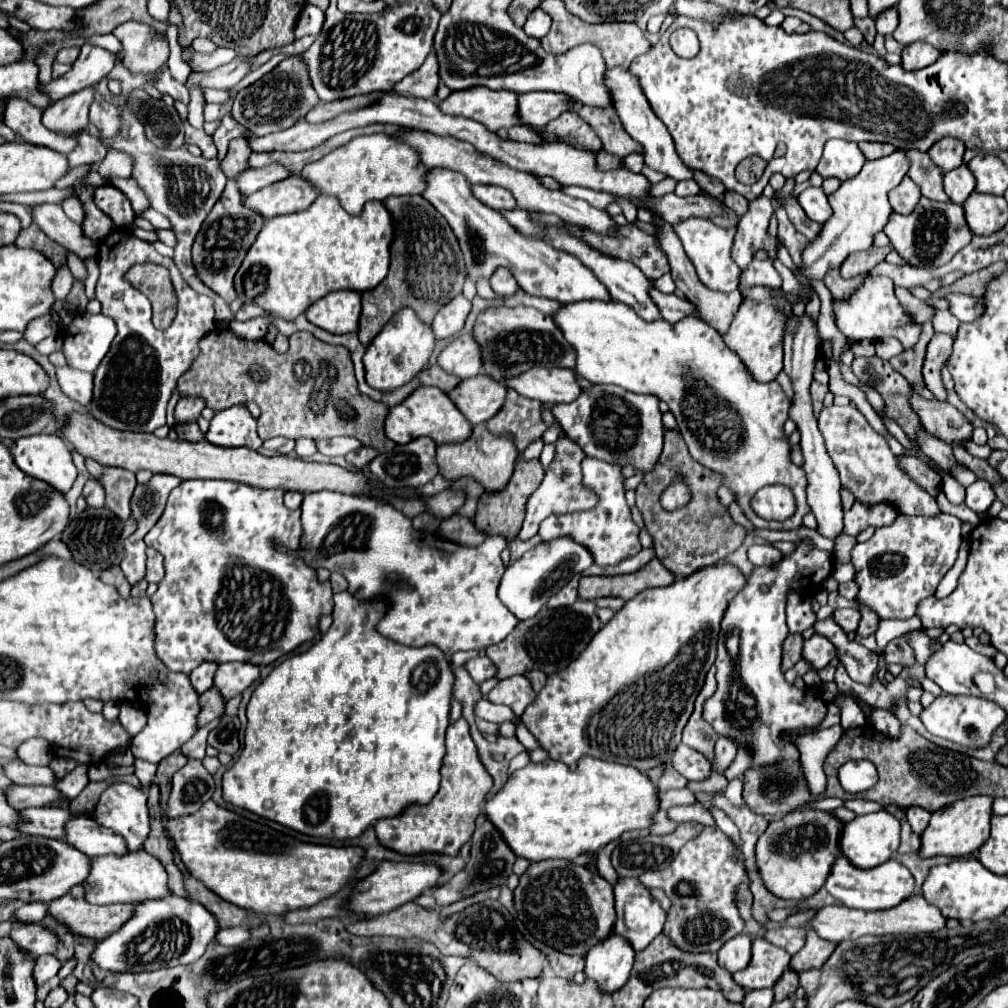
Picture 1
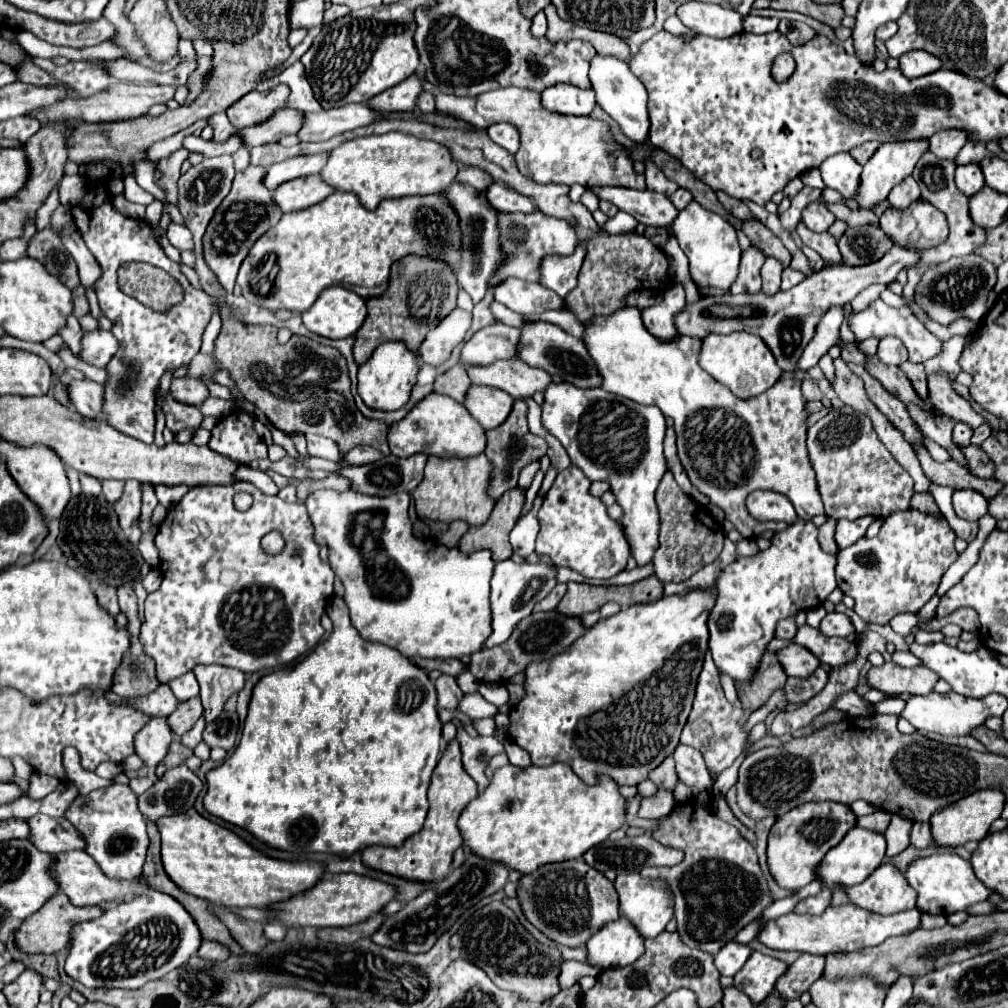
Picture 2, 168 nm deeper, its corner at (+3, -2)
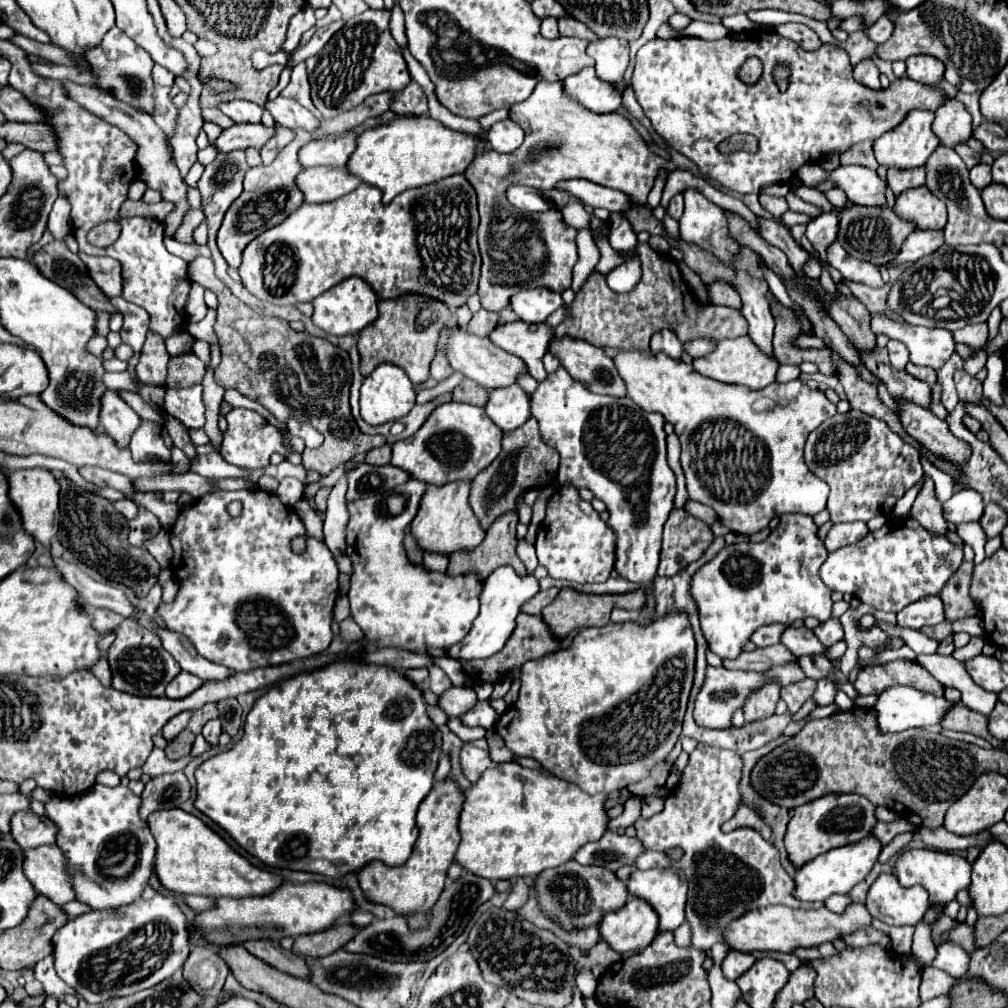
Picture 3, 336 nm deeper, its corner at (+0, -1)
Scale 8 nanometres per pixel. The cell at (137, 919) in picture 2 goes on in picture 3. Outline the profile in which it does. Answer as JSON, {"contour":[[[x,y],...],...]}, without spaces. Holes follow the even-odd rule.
{"contour":[[[157,893],[149,901],[139,899],[127,907],[89,911],[67,921],[53,937],[55,971],[67,985],[71,985],[77,991],[79,997],[87,999],[87,1003],[103,1003],[113,997],[125,997],[149,989],[167,979],[177,969],[181,969],[191,951],[189,941],[191,933],[187,929],[187,919],[183,911],[173,903],[173,899]]]}

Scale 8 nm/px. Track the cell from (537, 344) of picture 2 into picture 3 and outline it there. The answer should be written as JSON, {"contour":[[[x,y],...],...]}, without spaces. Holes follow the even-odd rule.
{"contour":[[[551,339],[549,353],[559,359],[567,373],[583,383],[593,393],[611,397],[625,395],[625,383],[619,377],[613,359],[603,353],[601,347],[587,345],[579,339]]]}

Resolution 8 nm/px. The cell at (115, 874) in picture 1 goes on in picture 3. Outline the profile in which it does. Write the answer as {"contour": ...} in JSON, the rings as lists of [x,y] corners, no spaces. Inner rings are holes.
{"contour":[[[57,845],[27,849],[23,871],[35,885],[37,893],[49,897],[59,905],[75,901],[75,889],[67,871],[67,859],[63,859],[63,851],[59,851]]]}

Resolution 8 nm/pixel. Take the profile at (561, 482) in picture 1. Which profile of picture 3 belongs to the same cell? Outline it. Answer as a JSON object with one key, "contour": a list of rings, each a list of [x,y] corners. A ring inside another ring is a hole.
{"contour":[[[517,539],[517,555],[519,555],[519,559],[525,563],[527,573],[533,573],[533,569],[537,567],[535,547],[533,547],[531,543],[527,543],[525,539]]]}

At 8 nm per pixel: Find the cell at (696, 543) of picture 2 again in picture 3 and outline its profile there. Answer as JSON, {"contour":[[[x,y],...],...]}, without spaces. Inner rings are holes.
{"contour":[[[673,509],[663,531],[663,549],[657,575],[673,577],[689,563],[697,561],[715,535],[707,523],[693,517],[685,509]]]}

